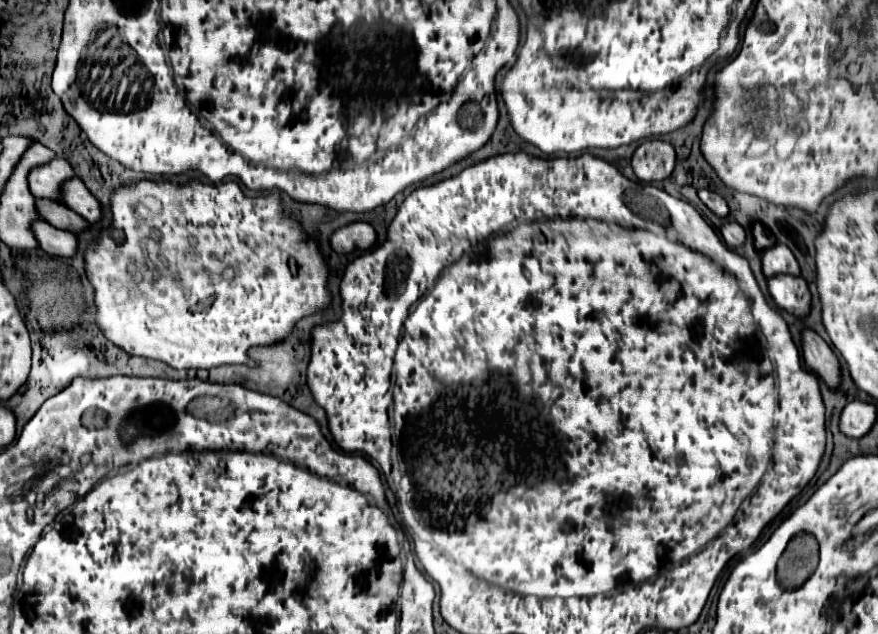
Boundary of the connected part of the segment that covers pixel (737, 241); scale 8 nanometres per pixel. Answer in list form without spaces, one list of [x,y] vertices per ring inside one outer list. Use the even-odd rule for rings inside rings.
[[[735,221],[723,223],[723,227],[721,227],[721,237],[723,237],[723,241],[725,241],[731,249],[735,249],[735,247],[739,247],[739,245],[745,243],[745,231],[743,231],[743,227],[741,227],[739,223],[735,223]]]

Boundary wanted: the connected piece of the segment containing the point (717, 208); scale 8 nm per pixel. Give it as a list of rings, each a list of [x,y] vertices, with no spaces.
[[[699,189],[699,197],[701,197],[701,201],[703,201],[715,215],[727,217],[729,207],[727,207],[727,203],[725,203],[725,199],[723,199],[721,195],[717,195],[717,193],[709,191],[709,189]]]

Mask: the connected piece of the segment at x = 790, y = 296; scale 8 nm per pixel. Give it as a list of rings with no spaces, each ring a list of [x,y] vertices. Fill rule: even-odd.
[[[773,275],[767,279],[767,287],[775,303],[795,317],[803,319],[809,313],[811,305],[811,293],[807,289],[807,283],[803,277],[791,277],[791,275]]]

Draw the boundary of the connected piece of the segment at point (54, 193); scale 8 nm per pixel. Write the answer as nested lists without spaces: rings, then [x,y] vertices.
[[[53,159],[51,163],[37,165],[29,171],[27,183],[29,191],[41,199],[57,199],[59,197],[59,187],[65,179],[73,177],[73,169],[65,159]]]

